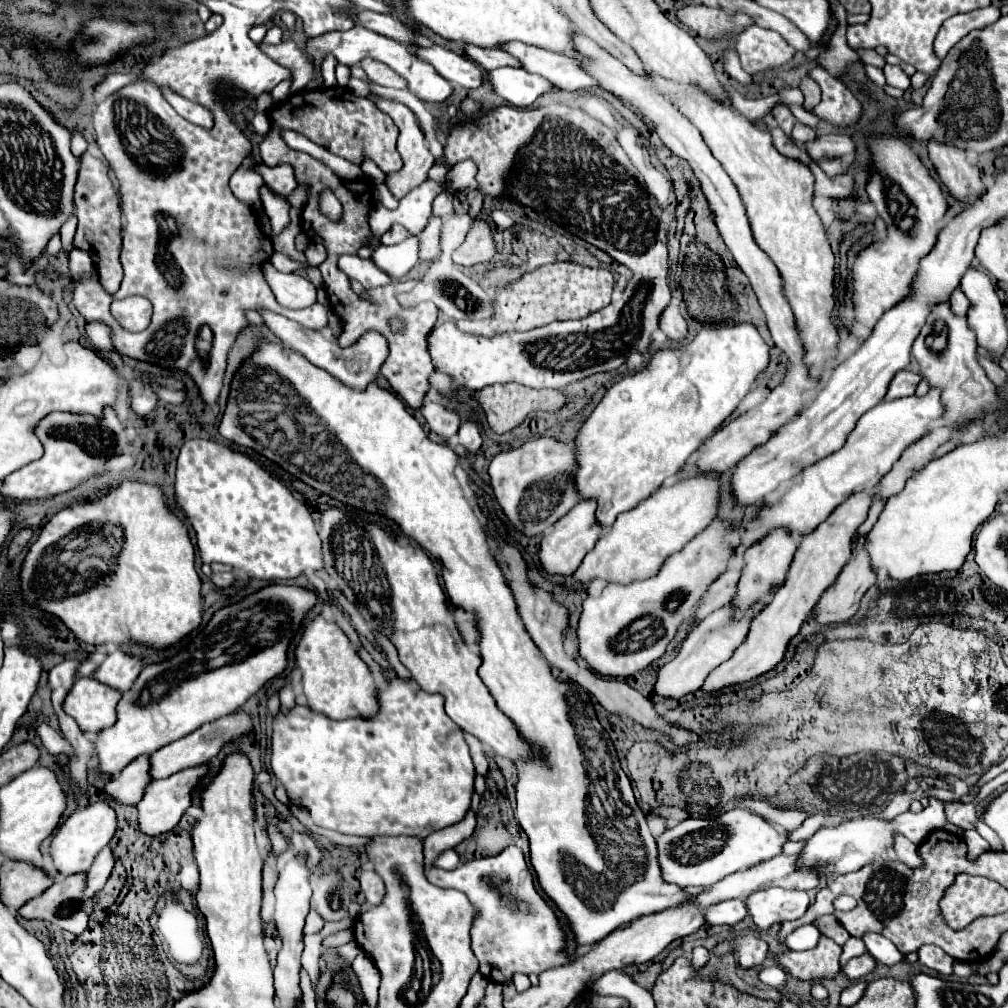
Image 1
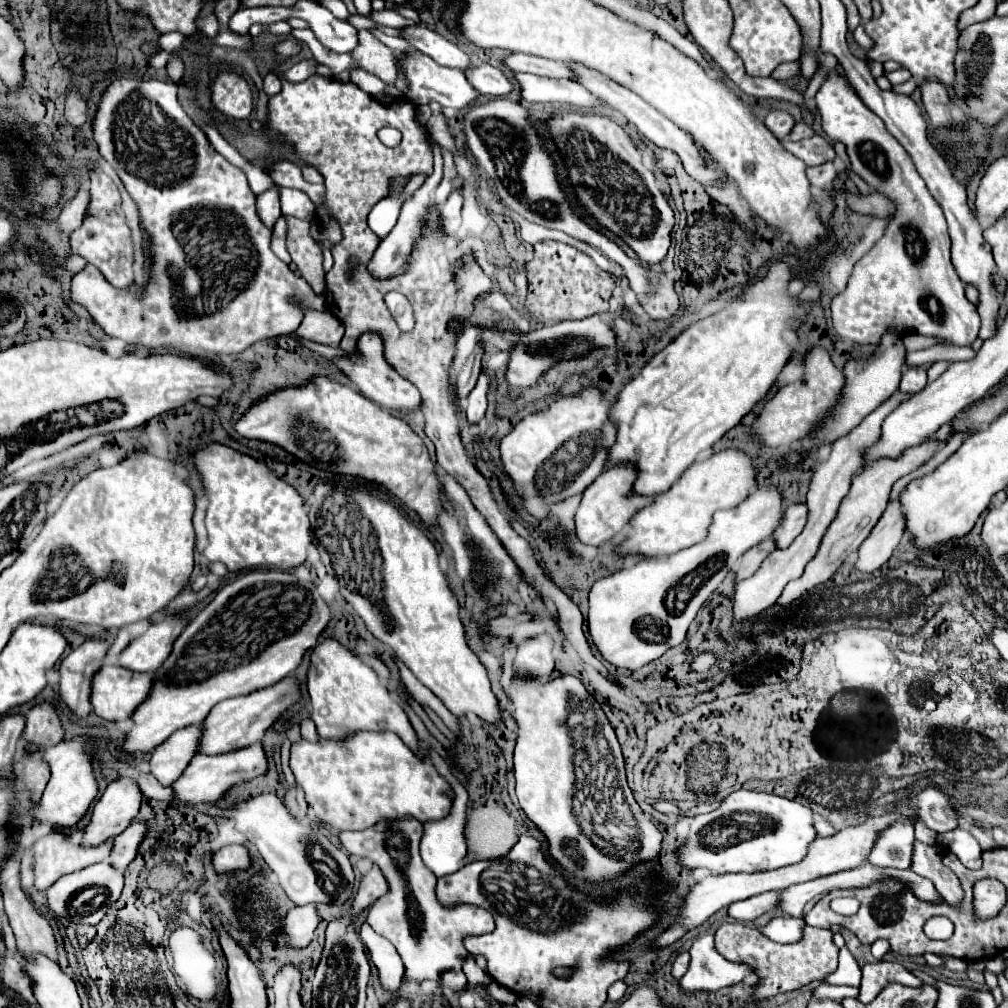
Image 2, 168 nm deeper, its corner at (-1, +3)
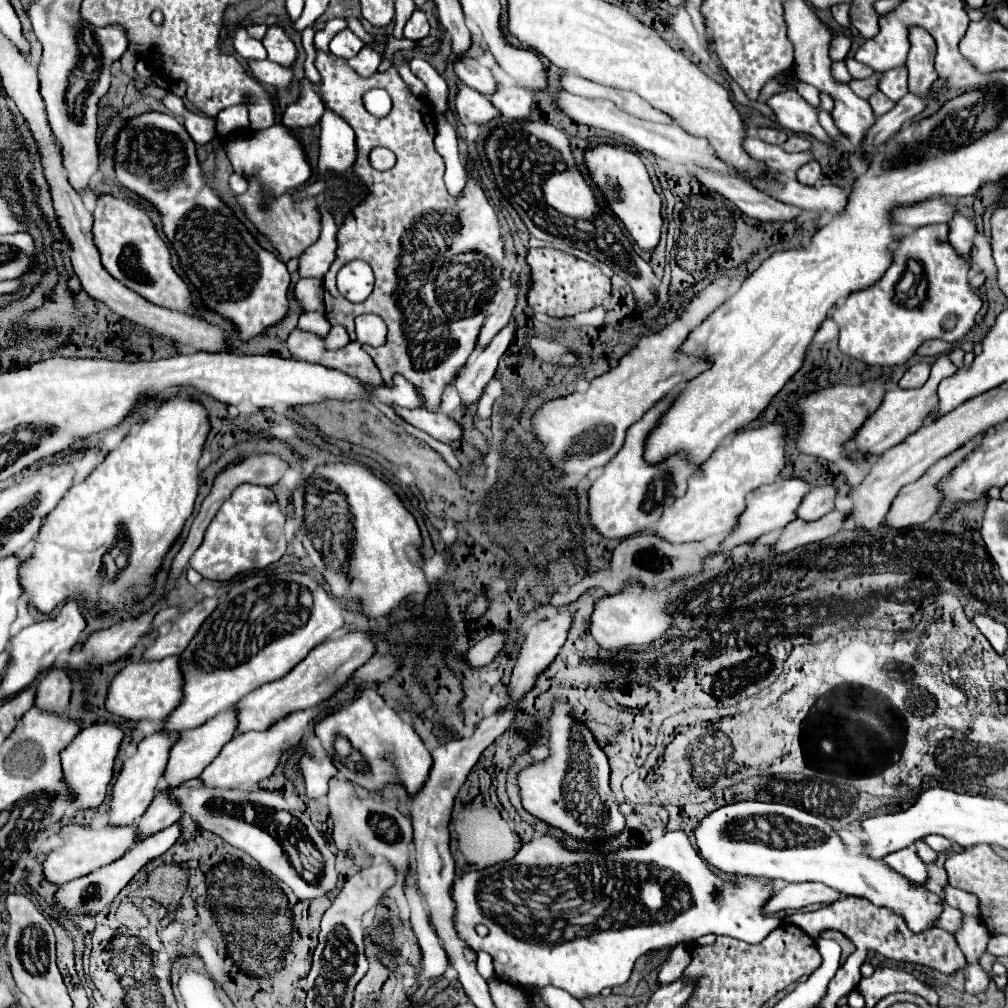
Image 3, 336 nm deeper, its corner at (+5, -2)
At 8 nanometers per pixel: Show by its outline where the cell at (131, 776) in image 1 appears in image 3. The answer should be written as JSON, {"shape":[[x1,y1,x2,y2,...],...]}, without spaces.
{"shape":[[227,710,227,712,221,712,219,716,207,720,207,722,201,724,199,728,181,732,179,738,175,740,175,744,171,746,169,762,167,762,167,768,165,768,165,772,163,772,163,780,165,780,169,786,181,786,183,782,193,780,195,776,199,776,201,770,203,770,203,768,219,754,219,750,227,744,227,740,233,738,235,726,237,726,235,712,233,712,233,710]]}

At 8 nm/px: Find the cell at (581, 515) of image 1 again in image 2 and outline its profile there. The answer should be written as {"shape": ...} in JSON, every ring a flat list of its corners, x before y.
{"shape":[[615,463,613,467,607,467,583,493,583,501,575,513,577,523,577,537,583,545,601,545,609,539,613,539,629,521,631,517,649,505,651,497,633,493,633,483,637,479,637,469,633,463]]}

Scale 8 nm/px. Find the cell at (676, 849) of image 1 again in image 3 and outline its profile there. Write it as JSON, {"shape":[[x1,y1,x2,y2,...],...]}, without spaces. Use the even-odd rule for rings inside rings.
{"shape":[[747,800,747,802,735,802,721,806,713,812,709,812,705,818,697,822,693,828,693,836,699,848,699,854,703,860,733,876,767,876,773,880,785,880,785,882,823,882,841,894,847,896,861,896,871,900,877,906,887,906,893,912,901,914,907,920,907,926,913,932,921,932,925,928,931,928,941,914,941,898,927,892,925,888,915,888,907,878,901,874,893,872,887,868,881,860,871,860,865,854,849,854,849,850,843,846,839,836,831,830,831,826,811,814,811,812,795,812,799,808,787,806,787,804,777,804,777,802,757,802,757,800],[815,858,833,858,833,864,815,864]]}

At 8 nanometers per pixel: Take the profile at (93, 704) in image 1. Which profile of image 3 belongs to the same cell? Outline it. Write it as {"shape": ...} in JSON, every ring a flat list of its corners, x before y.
{"shape":[[169,656,159,662,133,662,121,668,109,684,105,708,125,720,165,720,181,702,181,672,179,656]]}

